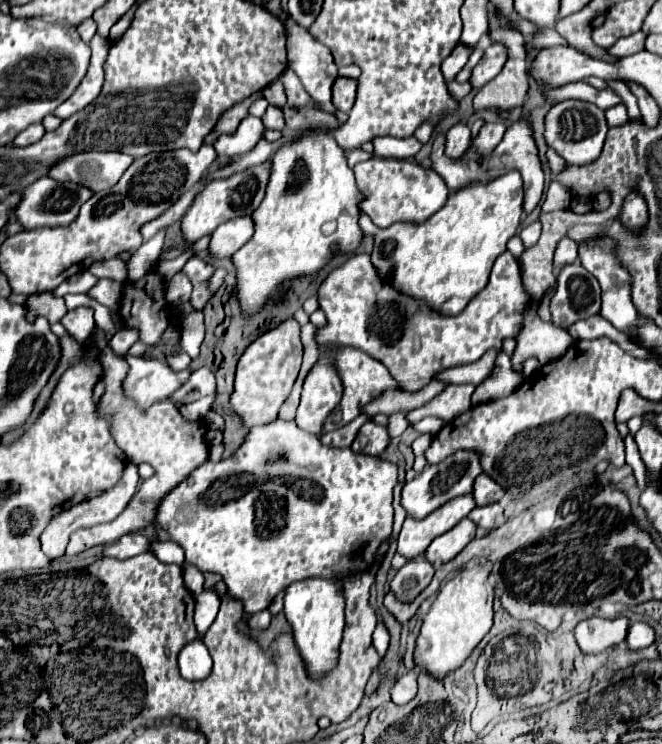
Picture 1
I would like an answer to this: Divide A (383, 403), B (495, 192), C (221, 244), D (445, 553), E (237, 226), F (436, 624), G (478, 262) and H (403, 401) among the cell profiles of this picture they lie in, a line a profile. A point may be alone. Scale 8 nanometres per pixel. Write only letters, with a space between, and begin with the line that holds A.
A H
B G
C E
D
F

